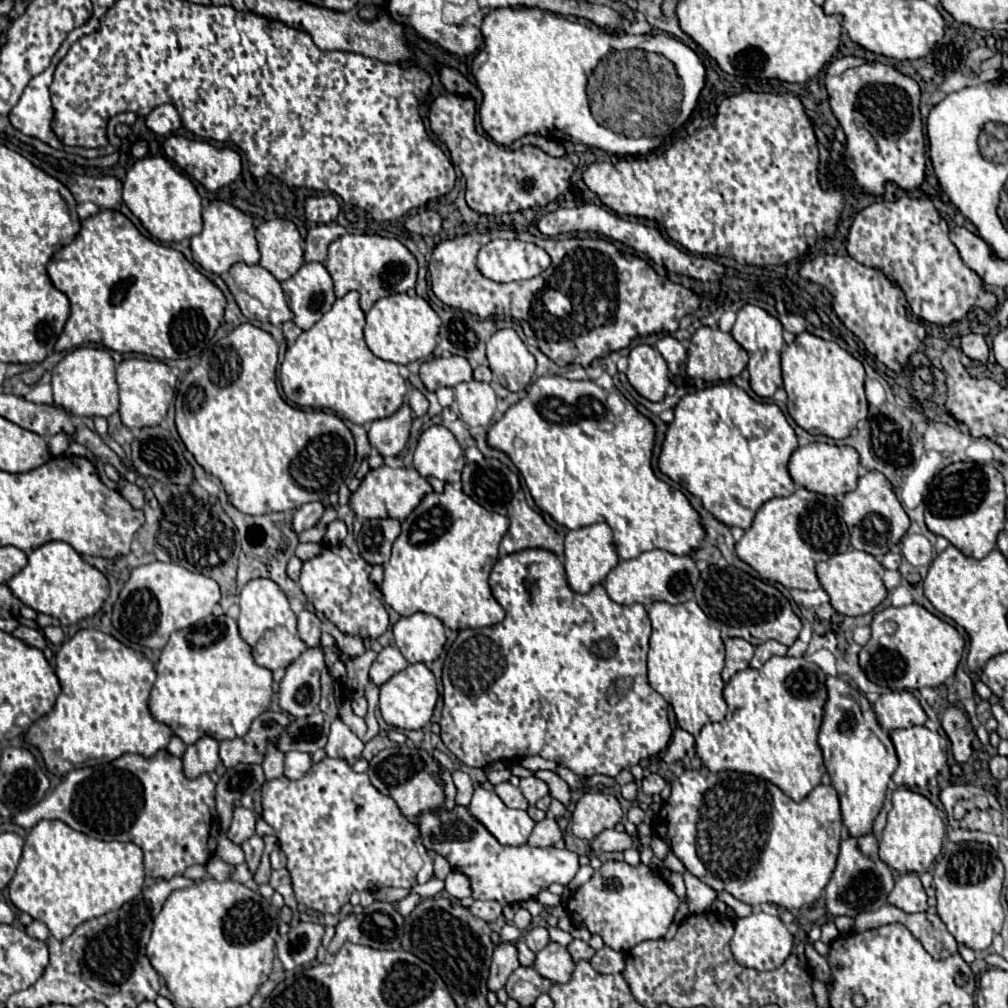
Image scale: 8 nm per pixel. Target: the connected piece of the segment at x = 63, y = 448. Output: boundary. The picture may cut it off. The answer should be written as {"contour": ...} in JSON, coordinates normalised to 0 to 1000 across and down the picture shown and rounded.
{"contour":[[[58,430],[48,438],[48,445],[54,453],[57,453],[64,450],[71,438],[71,434],[67,431]]]}

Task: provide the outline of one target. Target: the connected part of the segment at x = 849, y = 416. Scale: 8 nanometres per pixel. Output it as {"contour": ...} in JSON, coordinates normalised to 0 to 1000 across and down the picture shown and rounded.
{"contour":[[[796,329],[776,349],[776,375],[782,391],[782,411],[804,431],[817,431],[827,437],[841,435],[851,419],[859,417],[857,363],[829,339],[819,339]]]}

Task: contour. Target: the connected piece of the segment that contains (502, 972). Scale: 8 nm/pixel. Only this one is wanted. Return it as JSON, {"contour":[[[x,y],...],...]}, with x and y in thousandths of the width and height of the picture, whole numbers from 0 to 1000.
{"contour":[[[502,917],[496,923],[496,935],[490,938],[486,970],[484,970],[486,982],[496,982],[502,976],[504,968],[516,958],[514,956],[514,940],[512,940],[514,933],[516,933],[516,923],[512,919]]]}

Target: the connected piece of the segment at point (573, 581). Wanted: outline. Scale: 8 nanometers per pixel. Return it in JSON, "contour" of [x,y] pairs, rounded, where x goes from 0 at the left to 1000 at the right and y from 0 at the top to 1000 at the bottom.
{"contour":[[[601,518],[585,520],[573,526],[565,526],[562,530],[560,538],[560,562],[562,562],[562,573],[563,581],[573,589],[583,589],[587,581],[597,579],[603,567],[613,560],[613,550],[607,538],[607,526]]]}

